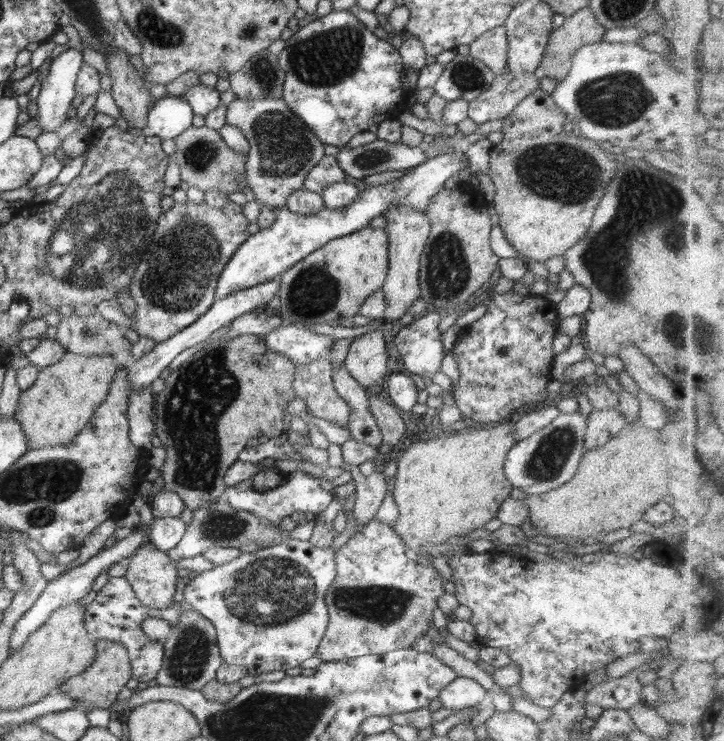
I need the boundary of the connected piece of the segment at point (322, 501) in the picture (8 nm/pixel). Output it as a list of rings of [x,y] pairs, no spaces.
[[[297,470],[286,473],[286,480],[284,484],[280,484],[273,489],[266,489],[266,491],[258,491],[254,487],[244,488],[241,490],[238,485],[230,485],[224,491],[226,501],[232,507],[240,510],[246,510],[261,520],[266,521],[267,524],[279,526],[281,519],[290,517],[293,512],[298,512],[301,515],[309,512],[321,515],[327,506],[332,502],[334,496],[331,491],[326,490],[320,486],[320,479],[314,478],[312,474],[305,472],[305,470]]]

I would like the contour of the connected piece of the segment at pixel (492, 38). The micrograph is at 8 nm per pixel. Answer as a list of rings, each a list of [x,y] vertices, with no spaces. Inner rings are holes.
[[[504,25],[484,32],[469,46],[469,56],[486,64],[494,72],[495,76],[501,74],[503,69],[507,67],[509,43],[507,40],[507,30]]]

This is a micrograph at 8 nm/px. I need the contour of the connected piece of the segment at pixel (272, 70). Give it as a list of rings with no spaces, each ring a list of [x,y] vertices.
[[[264,49],[248,59],[248,63],[228,76],[229,89],[238,100],[263,100],[282,98],[284,70],[279,66],[279,57]]]

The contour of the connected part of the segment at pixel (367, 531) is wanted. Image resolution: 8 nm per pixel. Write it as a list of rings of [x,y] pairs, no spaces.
[[[374,520],[335,551],[336,577],[325,595],[329,612],[328,626],[317,649],[317,658],[324,662],[339,662],[405,650],[412,647],[418,636],[428,631],[437,600],[446,594],[445,589],[434,567],[408,560],[406,551],[400,534],[391,525]]]

